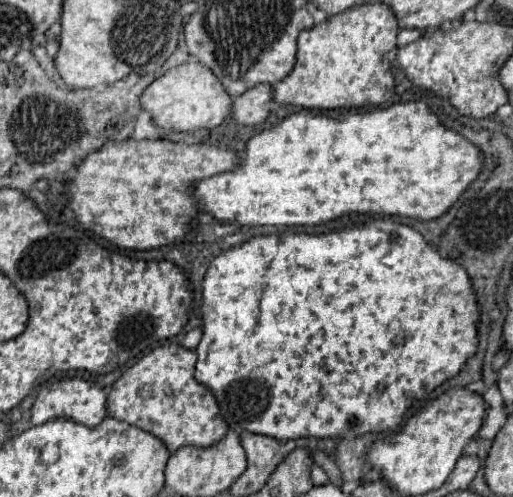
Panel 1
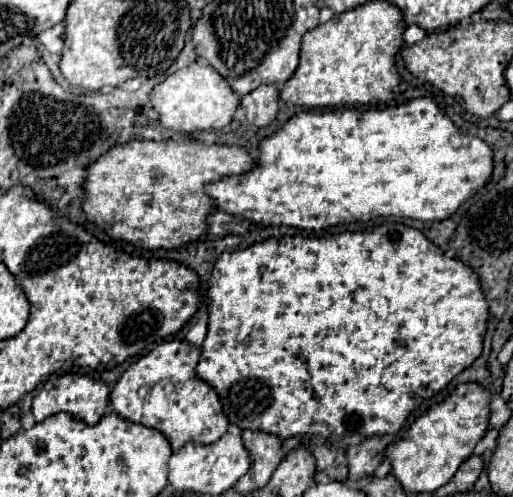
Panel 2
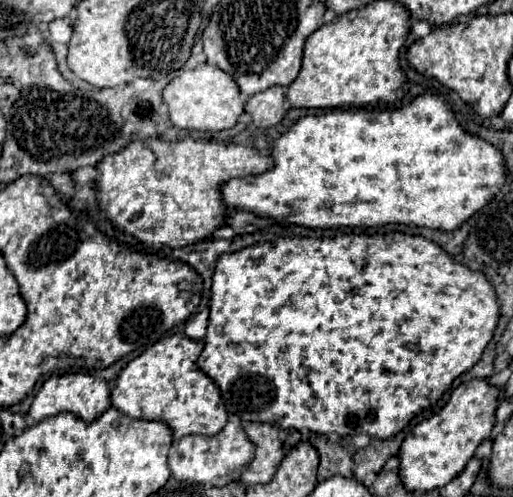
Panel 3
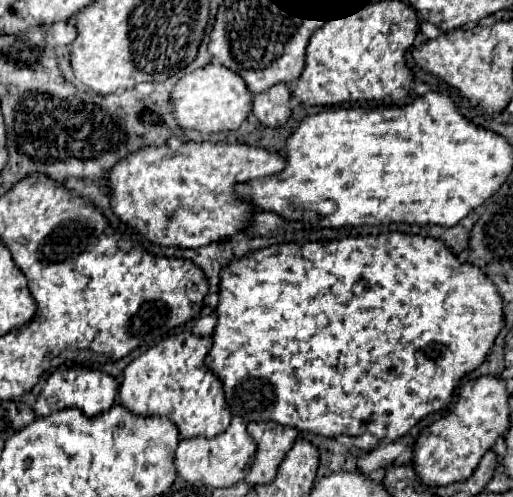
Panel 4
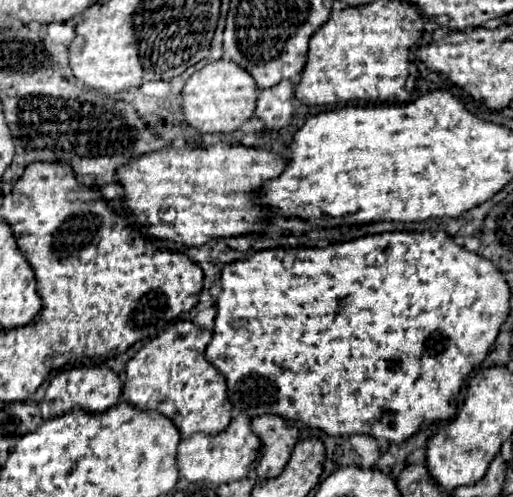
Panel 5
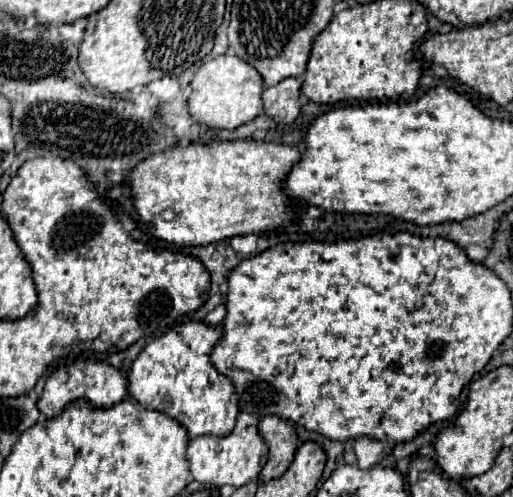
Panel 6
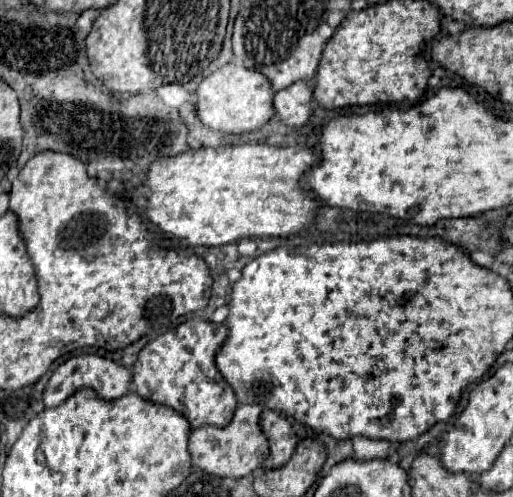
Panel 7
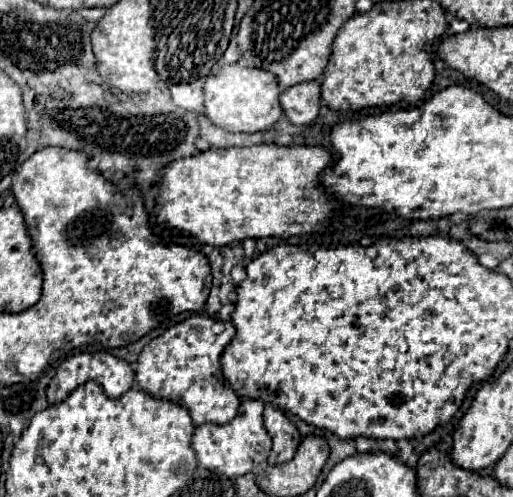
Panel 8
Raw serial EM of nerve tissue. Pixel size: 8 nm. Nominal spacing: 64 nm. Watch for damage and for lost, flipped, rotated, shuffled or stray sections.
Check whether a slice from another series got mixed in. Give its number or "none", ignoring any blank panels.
none

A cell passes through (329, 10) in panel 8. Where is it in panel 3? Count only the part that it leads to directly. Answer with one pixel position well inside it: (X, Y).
(259, 38)

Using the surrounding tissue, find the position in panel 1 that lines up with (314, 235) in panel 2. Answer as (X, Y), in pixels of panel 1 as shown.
(314, 235)

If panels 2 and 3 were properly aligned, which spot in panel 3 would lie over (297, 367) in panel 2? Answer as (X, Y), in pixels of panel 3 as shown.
(295, 363)

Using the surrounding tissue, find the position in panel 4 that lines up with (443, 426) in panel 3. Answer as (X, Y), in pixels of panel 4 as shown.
(449, 424)

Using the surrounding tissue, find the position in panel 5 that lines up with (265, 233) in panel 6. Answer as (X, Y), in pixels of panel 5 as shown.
(260, 237)

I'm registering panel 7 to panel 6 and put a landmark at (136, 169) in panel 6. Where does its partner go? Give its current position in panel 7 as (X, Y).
(139, 170)

